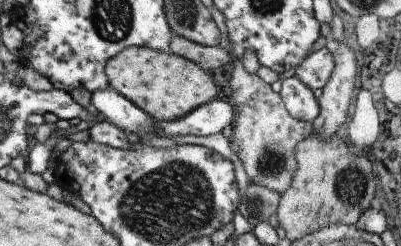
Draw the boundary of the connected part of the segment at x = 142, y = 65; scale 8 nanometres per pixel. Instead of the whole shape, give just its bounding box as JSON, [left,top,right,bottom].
[104,47,217,121]

